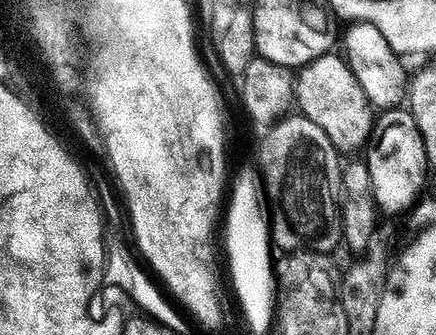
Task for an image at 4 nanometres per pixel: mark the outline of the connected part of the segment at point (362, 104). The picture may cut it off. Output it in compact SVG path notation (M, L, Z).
M336 52L323 54L314 61L306 63L305 66L299 67L295 75L296 97L294 102L298 110L300 106L299 113L303 117L314 120L314 124L318 124L318 128L322 128L326 136L330 136L334 148L340 151L341 155L352 156L355 155L352 154L355 150L362 149L363 151L373 137L374 107L368 101L366 92L362 92L362 84L358 84L347 61L339 53L337 54Z

